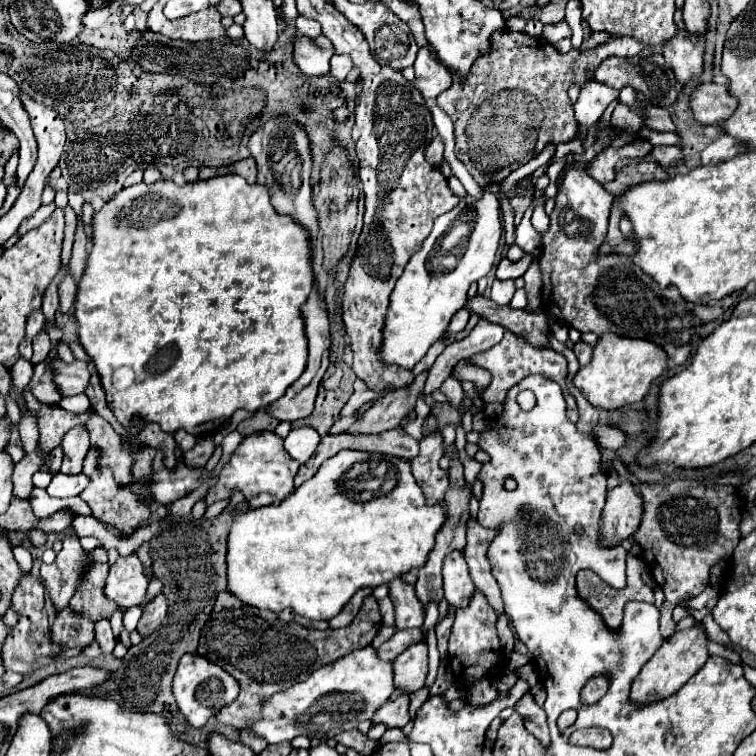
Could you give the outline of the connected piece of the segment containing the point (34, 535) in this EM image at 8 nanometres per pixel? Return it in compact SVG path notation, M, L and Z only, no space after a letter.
M32 529L31 531L27 532L26 538L32 546L40 548L45 546L48 540L48 535L39 529Z

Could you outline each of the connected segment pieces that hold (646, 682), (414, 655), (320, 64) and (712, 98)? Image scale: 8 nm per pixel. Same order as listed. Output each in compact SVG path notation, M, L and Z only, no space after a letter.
M691 627L691 629L675 633L673 637L663 641L663 645L655 651L655 655L645 663L641 673L635 677L631 685L631 693L629 693L631 703L635 703L637 707L643 707L643 705L661 701L665 697L671 697L705 665L707 659L709 659L707 639L701 629Z
M415 643L393 659L393 681L401 693L415 693L425 685L427 677L427 645Z
M319 35L317 39L311 37L293 37L293 61L305 75L327 75L329 73L329 59L333 57L333 43Z
M717 83L695 85L689 95L689 105L701 125L717 125L721 119L727 119L733 113L733 107L737 107L737 103L729 99L725 85Z

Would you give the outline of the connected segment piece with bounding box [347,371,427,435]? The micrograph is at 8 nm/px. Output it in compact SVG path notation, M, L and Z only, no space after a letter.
M427 371L417 375L415 383L409 385L405 391L393 391L389 395L379 397L369 407L369 411L363 413L361 421L353 423L347 429L347 433L351 433L351 435L371 435L371 433L383 433L383 431L399 427L399 423L407 415L407 411L415 407L417 395L423 391L425 379L427 379Z

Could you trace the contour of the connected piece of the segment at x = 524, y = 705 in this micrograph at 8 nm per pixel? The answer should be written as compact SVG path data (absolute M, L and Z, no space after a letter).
M527 693L517 705L515 711L521 713L525 727L541 741L543 747L549 747L551 739L549 739L549 727L547 727L547 719L545 719L545 711L535 703L535 699L531 697L531 693Z

